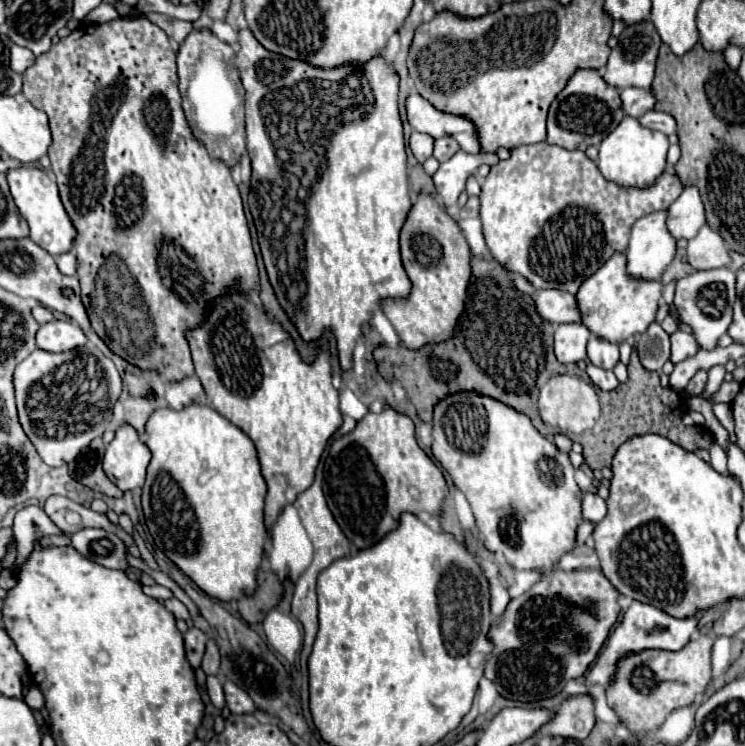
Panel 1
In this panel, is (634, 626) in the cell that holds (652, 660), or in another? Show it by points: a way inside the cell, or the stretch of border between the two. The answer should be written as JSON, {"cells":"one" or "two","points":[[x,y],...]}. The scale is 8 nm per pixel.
{"cells":"two","points":[[605,689],[613,684],[617,674],[617,665],[621,662],[621,659],[626,659],[632,654],[641,654],[646,650],[681,651],[693,638]]}

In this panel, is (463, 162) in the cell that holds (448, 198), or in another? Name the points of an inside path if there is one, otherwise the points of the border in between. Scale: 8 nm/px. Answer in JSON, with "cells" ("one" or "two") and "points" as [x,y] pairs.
{"cells":"one","points":[[451,180]]}

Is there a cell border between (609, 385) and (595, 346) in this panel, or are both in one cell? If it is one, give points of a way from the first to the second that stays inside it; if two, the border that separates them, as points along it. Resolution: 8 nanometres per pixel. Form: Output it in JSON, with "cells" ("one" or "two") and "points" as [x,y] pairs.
{"cells":"two","points":[[588,362],[591,362],[594,366],[600,367],[602,370],[613,370]]}

